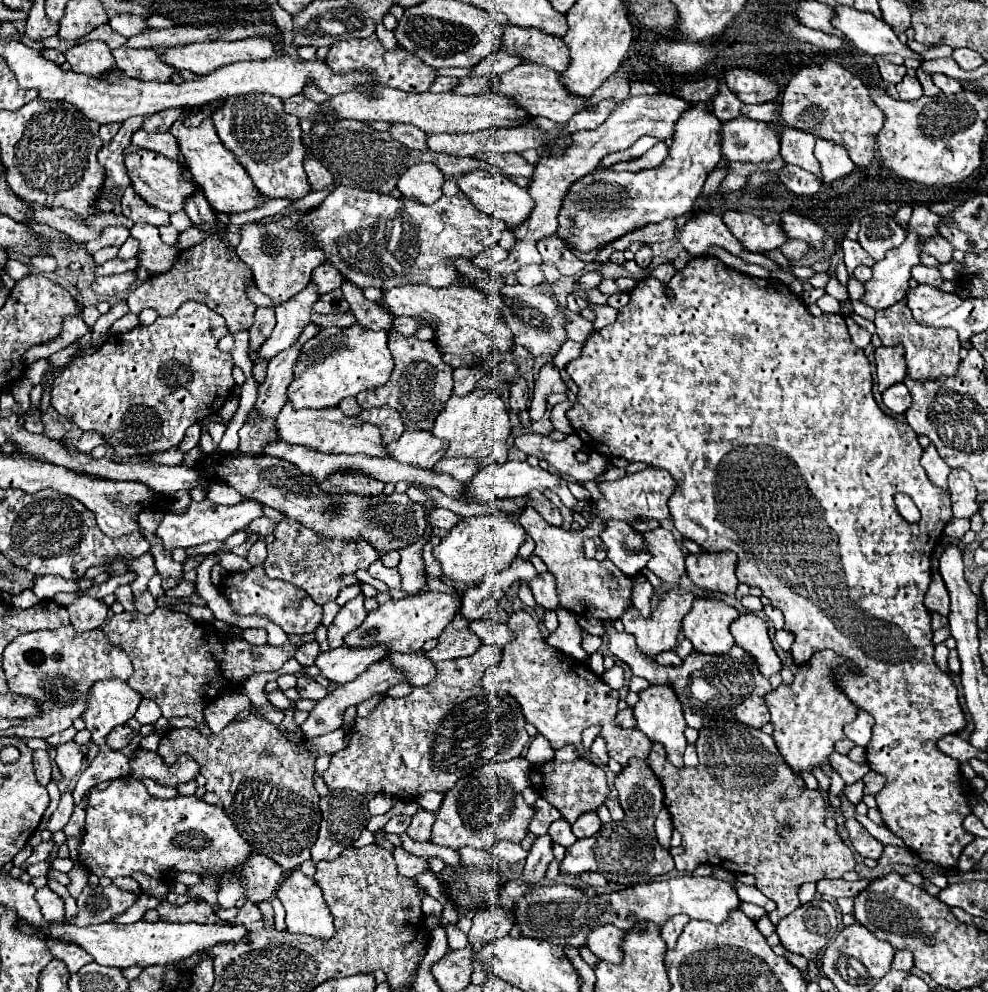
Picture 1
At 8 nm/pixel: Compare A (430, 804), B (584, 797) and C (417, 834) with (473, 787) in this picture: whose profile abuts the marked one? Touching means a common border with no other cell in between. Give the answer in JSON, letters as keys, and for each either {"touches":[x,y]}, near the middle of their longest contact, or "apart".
{"A":{"touches":[440,803]},"B":{"touches":[529,776]},"C":{"touches":[431,826]}}

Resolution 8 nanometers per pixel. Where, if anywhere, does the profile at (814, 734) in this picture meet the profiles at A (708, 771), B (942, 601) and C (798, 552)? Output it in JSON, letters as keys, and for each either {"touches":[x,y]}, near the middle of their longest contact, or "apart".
{"A":{"touches":[782,757]},"B":"apart","C":{"touches":[834,673]}}

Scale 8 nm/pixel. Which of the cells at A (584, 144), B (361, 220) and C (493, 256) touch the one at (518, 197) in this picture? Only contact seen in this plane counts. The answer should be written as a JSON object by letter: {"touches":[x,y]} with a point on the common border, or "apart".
{"A":{"touches":[531,208]},"B":{"touches":[482,211]},"C":"apart"}

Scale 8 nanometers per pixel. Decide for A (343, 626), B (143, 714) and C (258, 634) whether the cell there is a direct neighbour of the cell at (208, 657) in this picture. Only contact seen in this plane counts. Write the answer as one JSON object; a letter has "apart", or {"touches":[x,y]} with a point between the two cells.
{"A":"apart","B":{"touches":[156,704]},"C":{"touches":[252,643]}}

